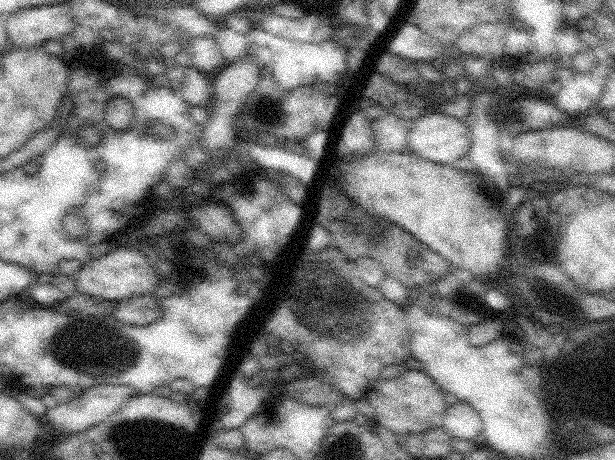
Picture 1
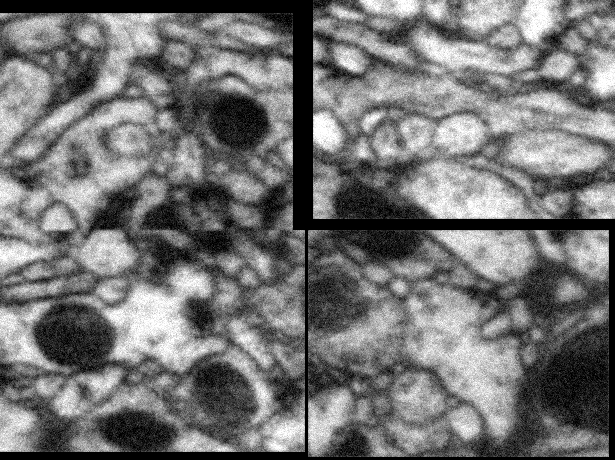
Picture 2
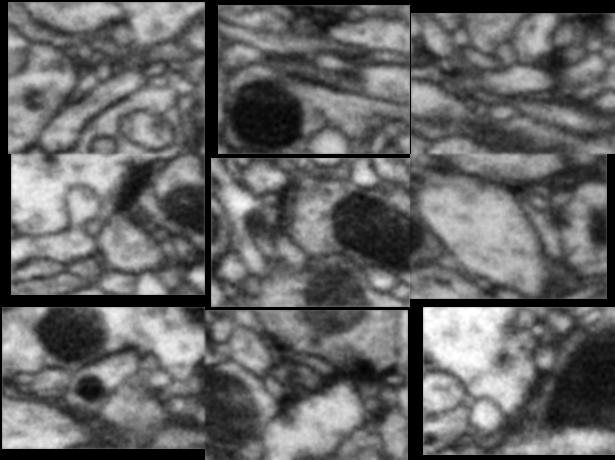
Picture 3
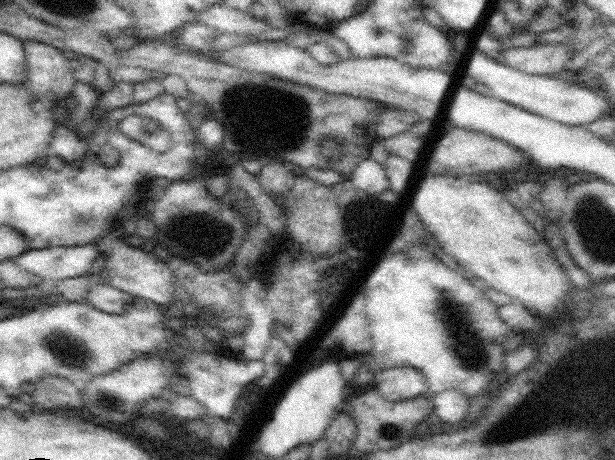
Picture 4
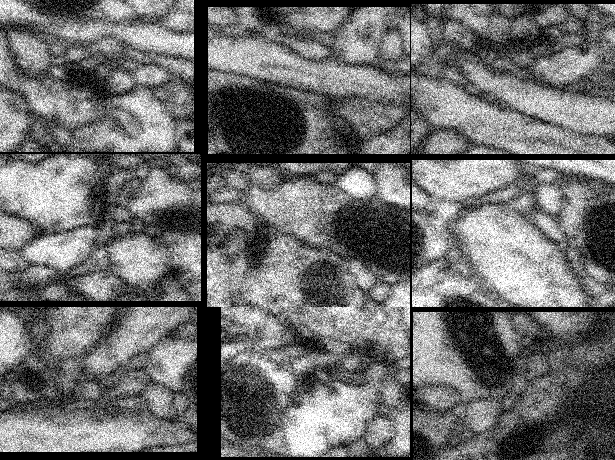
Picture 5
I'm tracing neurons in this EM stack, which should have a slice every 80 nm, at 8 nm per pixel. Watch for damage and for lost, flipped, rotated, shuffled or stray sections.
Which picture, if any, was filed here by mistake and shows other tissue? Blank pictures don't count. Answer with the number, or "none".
none

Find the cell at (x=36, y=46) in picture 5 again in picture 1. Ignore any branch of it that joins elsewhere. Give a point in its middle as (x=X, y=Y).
(x=5, y=108)

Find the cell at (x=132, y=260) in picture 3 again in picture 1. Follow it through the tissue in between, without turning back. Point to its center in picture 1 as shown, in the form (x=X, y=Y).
(x=123, y=276)

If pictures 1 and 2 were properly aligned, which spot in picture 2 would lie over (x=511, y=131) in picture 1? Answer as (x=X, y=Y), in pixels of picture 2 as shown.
(x=530, y=132)

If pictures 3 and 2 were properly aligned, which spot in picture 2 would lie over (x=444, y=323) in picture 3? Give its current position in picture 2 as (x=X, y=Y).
(x=426, y=324)

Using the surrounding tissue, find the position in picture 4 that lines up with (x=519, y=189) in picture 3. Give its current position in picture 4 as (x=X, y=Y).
(x=505, y=187)

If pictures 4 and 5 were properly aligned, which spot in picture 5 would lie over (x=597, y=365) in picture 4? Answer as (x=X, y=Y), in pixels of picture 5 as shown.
(x=608, y=373)

